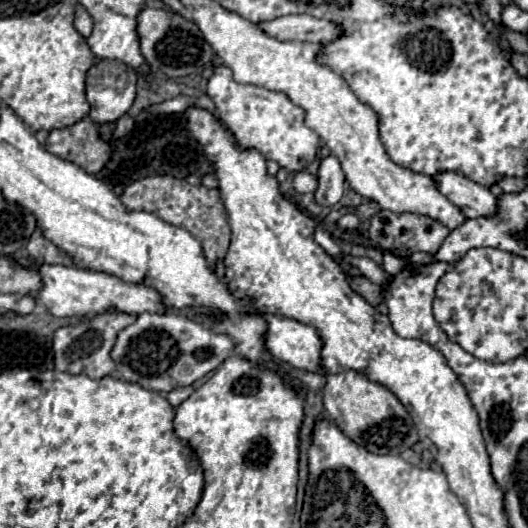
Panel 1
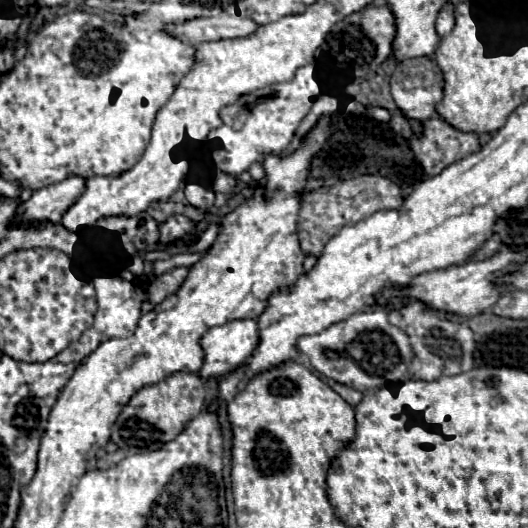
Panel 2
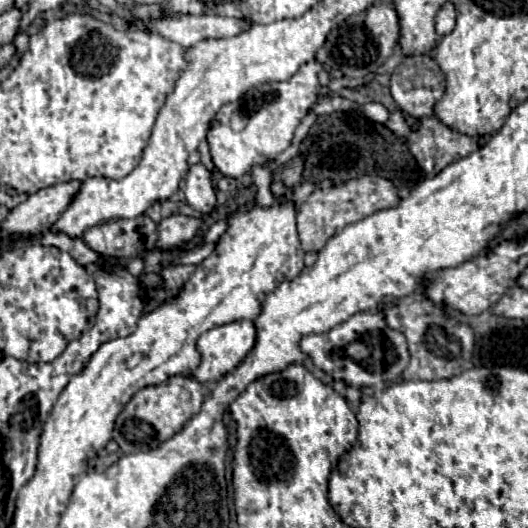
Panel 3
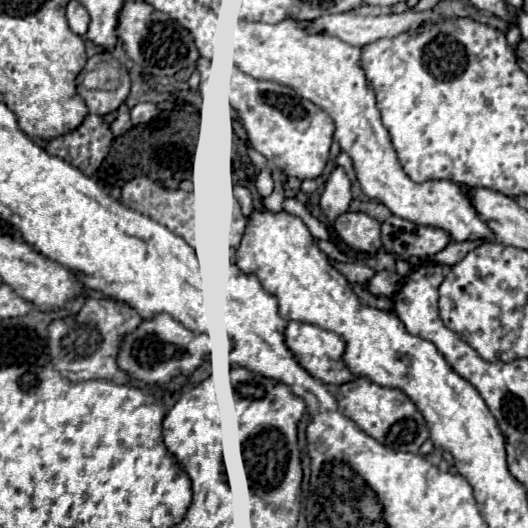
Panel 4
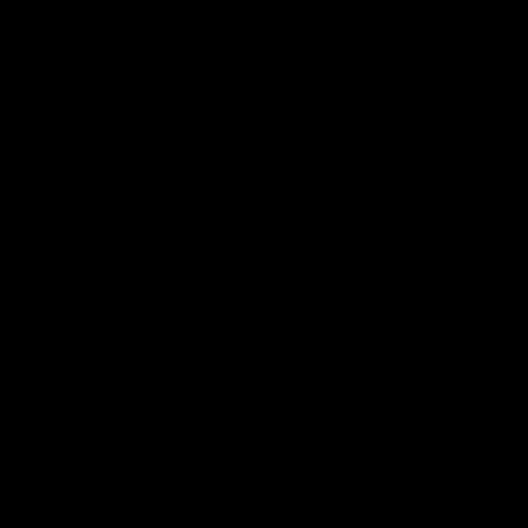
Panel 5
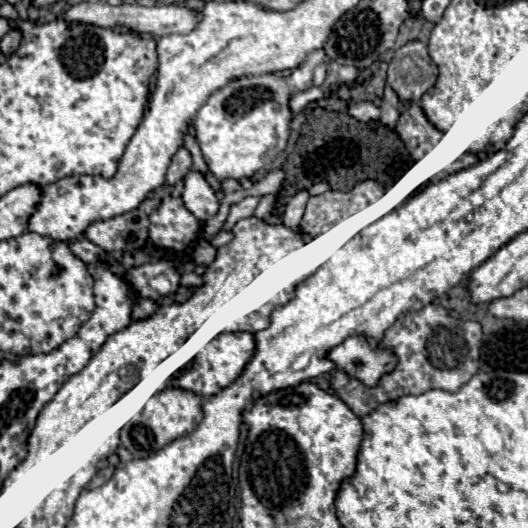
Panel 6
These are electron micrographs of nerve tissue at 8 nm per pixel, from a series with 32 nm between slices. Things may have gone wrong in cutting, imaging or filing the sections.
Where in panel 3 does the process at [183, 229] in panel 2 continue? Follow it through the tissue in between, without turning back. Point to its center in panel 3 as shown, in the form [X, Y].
[176, 230]

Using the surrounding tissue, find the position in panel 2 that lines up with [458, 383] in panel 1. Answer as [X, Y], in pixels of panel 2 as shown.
[69, 383]

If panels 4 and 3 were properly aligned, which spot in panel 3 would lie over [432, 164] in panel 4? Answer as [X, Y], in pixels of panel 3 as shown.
[103, 164]

